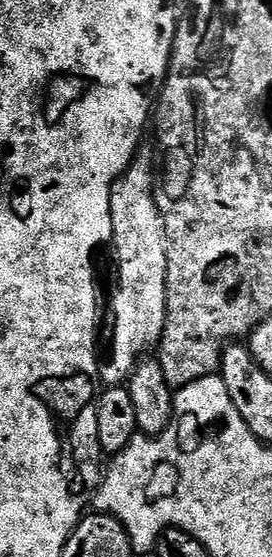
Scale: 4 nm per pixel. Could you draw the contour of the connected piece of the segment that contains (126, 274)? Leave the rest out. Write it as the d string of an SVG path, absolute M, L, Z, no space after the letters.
M142 150L140 154L134 158L130 163L129 168L126 169L124 175L117 180L113 187L111 195L111 229L113 230L113 237L111 240L111 247L117 250L117 259L121 264L117 267L117 283L121 286L121 292L113 299L113 352L109 355L109 360L104 360L101 363L101 381L102 384L111 387L120 387L128 380L133 371L136 370L137 364L142 357L148 356L149 351L158 346L162 335L165 334L165 319L167 318L167 269L169 268L169 232L165 229L165 218L161 216L161 210L157 204L157 197L155 194L155 171L153 175L153 155L149 151Z

